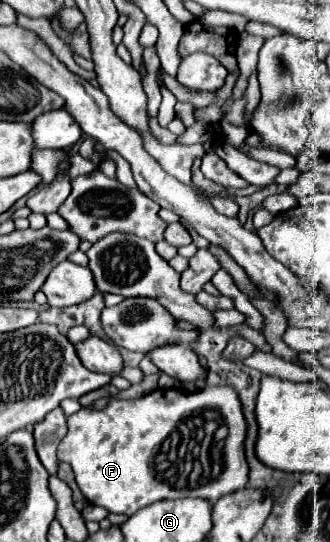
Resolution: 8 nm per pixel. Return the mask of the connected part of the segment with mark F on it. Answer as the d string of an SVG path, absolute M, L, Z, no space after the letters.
M207 386L197 392L157 389L137 400L109 400L101 410L81 408L67 418L69 432L61 440L57 456L71 464L75 480L89 504L103 506L109 512L133 516L137 510L165 498L217 498L245 488L249 480L249 464L241 452L247 422L241 416L241 402L229 386Z

